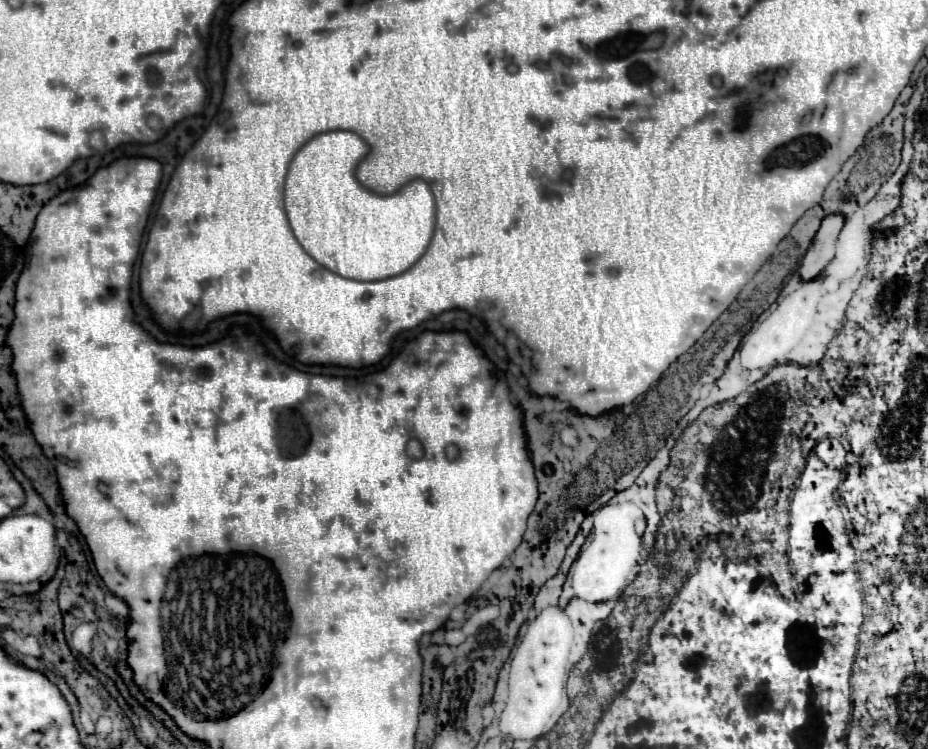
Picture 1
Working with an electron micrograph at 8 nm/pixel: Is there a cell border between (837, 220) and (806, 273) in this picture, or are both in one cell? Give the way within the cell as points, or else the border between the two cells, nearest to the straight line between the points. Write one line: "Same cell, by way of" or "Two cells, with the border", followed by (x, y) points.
Same cell, by way of (825, 247)

